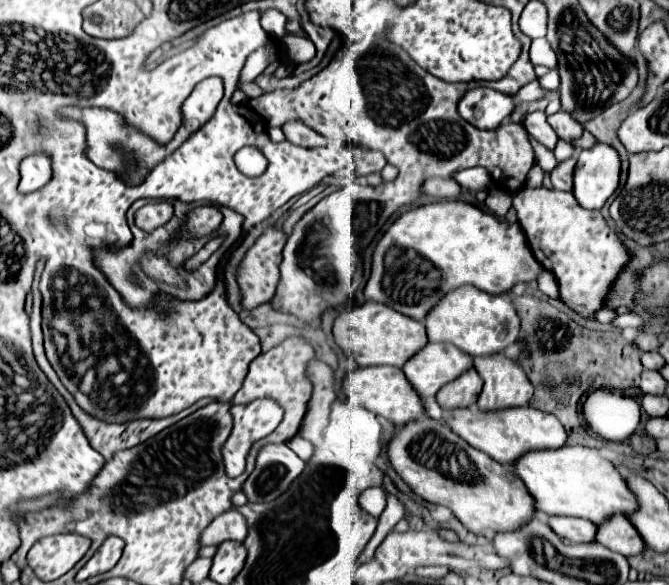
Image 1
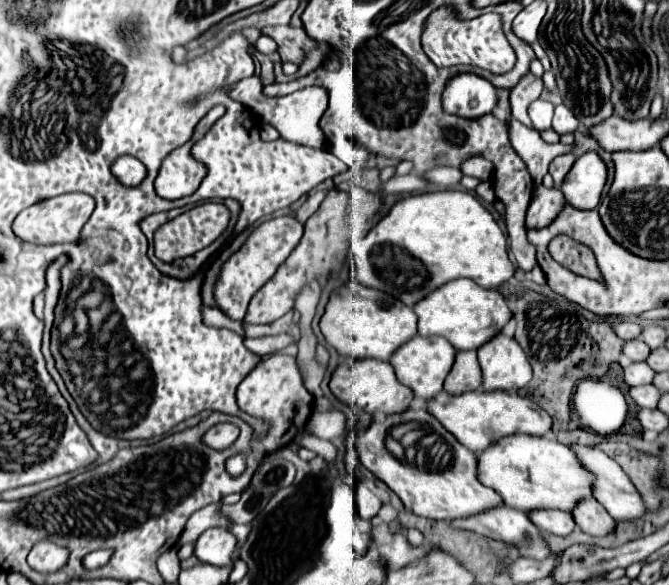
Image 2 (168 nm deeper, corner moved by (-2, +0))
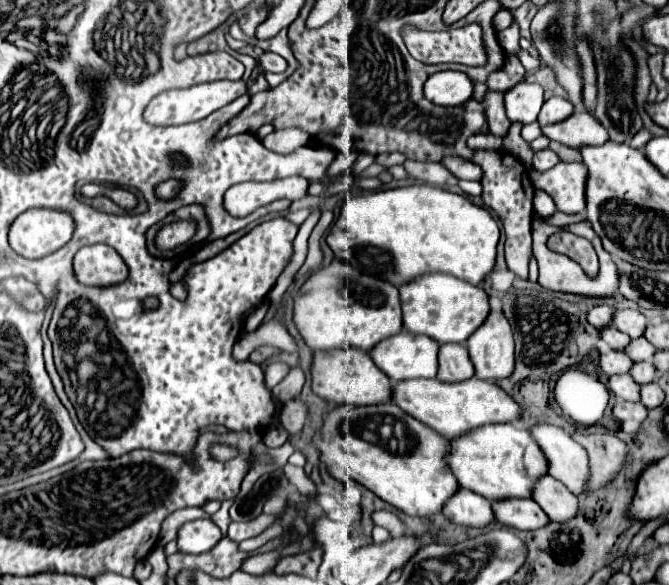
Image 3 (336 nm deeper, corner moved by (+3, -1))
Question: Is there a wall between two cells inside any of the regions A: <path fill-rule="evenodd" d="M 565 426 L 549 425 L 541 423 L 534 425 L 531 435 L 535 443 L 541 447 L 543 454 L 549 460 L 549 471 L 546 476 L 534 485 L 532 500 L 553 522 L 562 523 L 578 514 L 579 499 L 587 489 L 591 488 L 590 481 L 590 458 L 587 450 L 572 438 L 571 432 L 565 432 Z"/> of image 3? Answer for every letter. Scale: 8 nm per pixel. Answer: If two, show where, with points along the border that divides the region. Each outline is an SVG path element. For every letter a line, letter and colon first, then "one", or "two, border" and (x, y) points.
A: two, border (548, 474), (560, 481), (577, 497)

